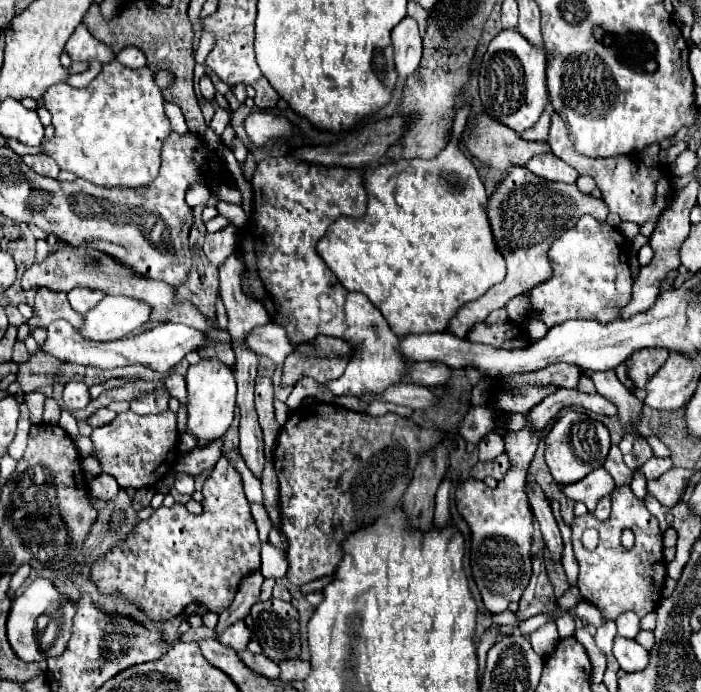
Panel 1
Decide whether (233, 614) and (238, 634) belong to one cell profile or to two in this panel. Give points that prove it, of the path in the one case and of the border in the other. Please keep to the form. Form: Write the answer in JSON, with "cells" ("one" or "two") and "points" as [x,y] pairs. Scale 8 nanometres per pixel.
{"cells":"two","points":[[218,638],[219,635],[223,635],[224,630],[227,630],[229,627],[232,627],[232,624],[235,624],[236,622],[243,620]]}

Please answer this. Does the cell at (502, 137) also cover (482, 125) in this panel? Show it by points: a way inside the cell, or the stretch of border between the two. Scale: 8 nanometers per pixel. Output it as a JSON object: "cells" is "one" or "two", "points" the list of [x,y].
{"cells":"one","points":[[492,132]]}

